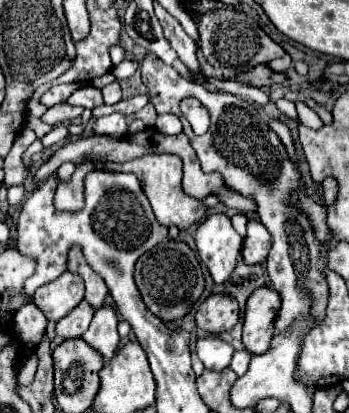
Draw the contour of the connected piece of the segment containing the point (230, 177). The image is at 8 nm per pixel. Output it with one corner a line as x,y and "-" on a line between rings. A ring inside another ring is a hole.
151,53
145,55
141,73
149,89
149,101
155,105
157,113
175,113
181,120
183,133
189,137
191,147
197,151
203,171
219,171
231,189
243,195
251,195
257,201
261,223
265,223
273,237
273,247
267,257
267,273
273,289
281,295
275,333
287,333
297,319
313,321
319,325
325,319
329,289
323,273
319,271
319,245
315,241
313,229
309,227
309,221
303,213
291,205
285,205
291,199
301,173
289,159
279,137
269,129
261,113
251,103
229,93
207,91
201,83
191,77
181,77
175,67
165,65
-
183,97
197,97
211,111
211,129
205,133
205,137
197,137
182,115
179,103

